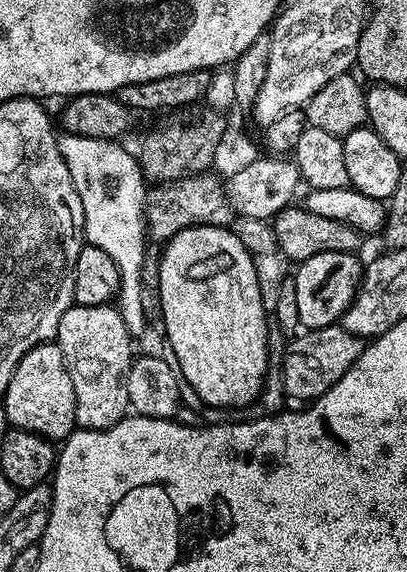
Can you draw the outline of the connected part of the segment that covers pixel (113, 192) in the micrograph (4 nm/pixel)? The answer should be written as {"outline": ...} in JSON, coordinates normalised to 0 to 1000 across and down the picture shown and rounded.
{"outline":[[[170,234],[143,238],[143,257],[150,260],[157,283],[167,290],[167,304],[177,304],[177,318],[197,339],[197,353],[206,367],[201,409],[209,425],[256,437],[256,444],[265,444],[265,451],[275,451],[290,474],[285,537],[300,547],[322,589],[339,591],[339,586],[364,572],[346,526],[346,467],[354,465],[354,455],[364,448],[364,437],[359,437],[359,427],[364,428],[359,404],[359,339],[364,329],[354,320],[342,274],[332,267],[327,273],[324,267],[307,266],[295,253],[290,245],[238,245],[236,241],[206,241]]]}

